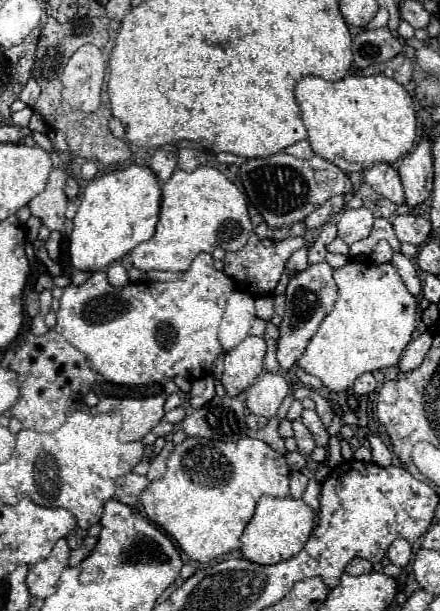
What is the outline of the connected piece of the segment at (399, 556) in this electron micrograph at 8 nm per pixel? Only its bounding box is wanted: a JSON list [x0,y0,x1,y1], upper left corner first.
[387,539,411,567]

